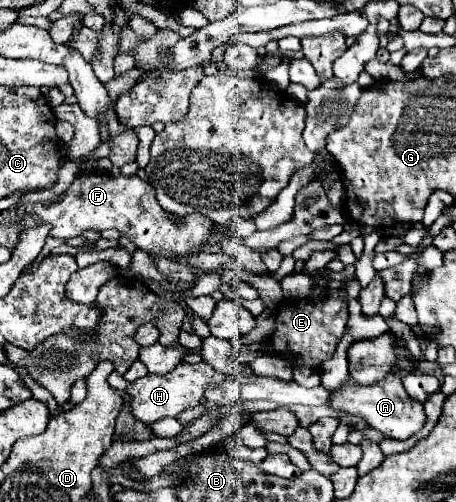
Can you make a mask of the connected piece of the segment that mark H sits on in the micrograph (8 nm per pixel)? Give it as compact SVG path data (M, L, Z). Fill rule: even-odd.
M180 363L176 369L172 369L166 375L146 375L134 383L126 383L126 379L122 375L118 375L116 371L108 377L110 385L118 391L126 391L132 397L132 415L142 421L152 425L154 421L162 419L162 417L176 417L178 413L190 409L190 407L198 407L204 403L204 389L210 383L220 383L222 379L226 379L224 373L218 373L216 369L210 369L210 365L196 363Z

